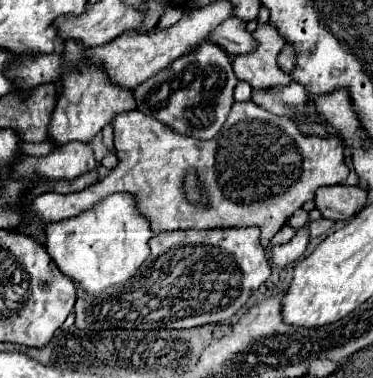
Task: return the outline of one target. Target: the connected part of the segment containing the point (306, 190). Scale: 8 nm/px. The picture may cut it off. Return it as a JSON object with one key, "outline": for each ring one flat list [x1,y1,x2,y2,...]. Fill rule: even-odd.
{"outline":[[244,101,244,103,234,103,232,105,232,111,224,123,224,127,220,129,218,135,214,135,212,139,208,141,200,141,200,139,192,139,192,137,184,137,184,135,178,135,174,133,170,127,162,125,158,119,154,117,148,117,140,111,124,111,120,115,116,115,116,119,112,121,114,125,114,149,116,149,116,157,118,157,118,165,98,183,82,189,82,191,76,191,76,193,68,193,68,195,60,195,60,193,42,193,38,195,34,201,32,201,32,211,36,211,36,215,40,215,40,223,56,223,60,219,70,219,70,217,76,217,80,215,80,211,88,211,88,207,94,207,96,203,100,203,100,199,112,195,112,193,130,193,134,199,136,199,136,209,140,211,140,215,144,215,152,227,152,233,158,235,158,233,164,233,164,231,178,231,178,229,226,229,226,227,248,227,248,225,256,225,260,227,260,243,264,247,268,247,270,239,274,237,274,233,278,233,282,229,282,225,286,223,286,219,298,211,306,201,312,201,314,199,314,191,318,187,324,187,324,185,338,185,342,183,346,177,348,177,348,167,344,163,344,145,338,141,338,139,316,139,316,137,304,137,300,135,300,131,296,129,296,125,290,121,290,119,280,119,276,115,270,115,268,111,262,111,258,105,254,105,252,101],[188,169,196,169,198,171,198,177,200,177,200,183,202,187,206,189,206,193,210,195,210,207,196,207,196,205,190,205,184,197,184,175]]}

